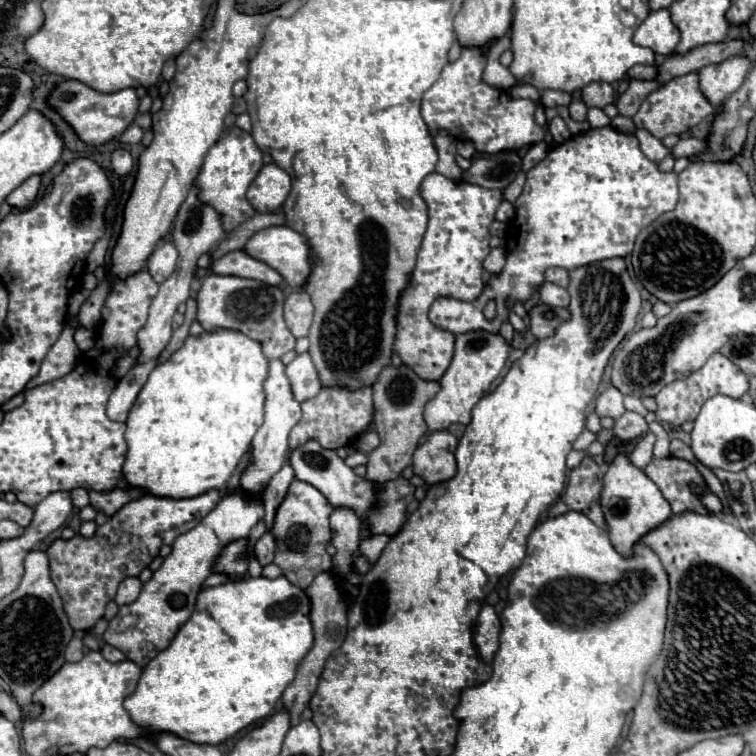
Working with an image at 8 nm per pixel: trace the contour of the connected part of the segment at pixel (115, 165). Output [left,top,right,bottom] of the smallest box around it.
[112,149,132,173]

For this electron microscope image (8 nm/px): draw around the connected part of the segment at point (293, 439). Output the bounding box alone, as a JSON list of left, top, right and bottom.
[290,387,372,449]

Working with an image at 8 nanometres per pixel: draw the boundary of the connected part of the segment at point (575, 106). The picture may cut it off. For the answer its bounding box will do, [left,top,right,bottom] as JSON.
[568,91,588,121]

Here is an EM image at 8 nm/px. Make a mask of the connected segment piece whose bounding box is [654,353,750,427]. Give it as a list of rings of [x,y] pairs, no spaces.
[[[714,353],[706,365],[702,369],[698,369],[696,373],[692,373],[690,377],[682,379],[682,381],[672,381],[670,385],[666,385],[654,399],[658,403],[658,409],[656,409],[656,417],[658,421],[666,421],[674,427],[680,427],[684,421],[694,421],[696,415],[700,413],[700,407],[706,399],[722,393],[722,395],[728,395],[732,399],[742,399],[750,389],[750,383],[748,383],[748,377],[740,371],[724,371],[724,357],[722,353]]]

